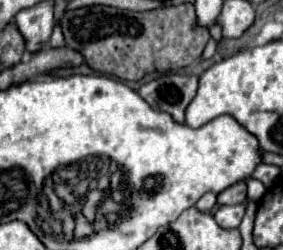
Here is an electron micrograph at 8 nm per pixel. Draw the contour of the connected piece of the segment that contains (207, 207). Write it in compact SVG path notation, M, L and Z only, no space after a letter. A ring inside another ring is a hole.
M206 192L206 194L196 202L196 208L202 210L202 212L210 212L210 210L216 206L216 198L218 198L216 192Z

